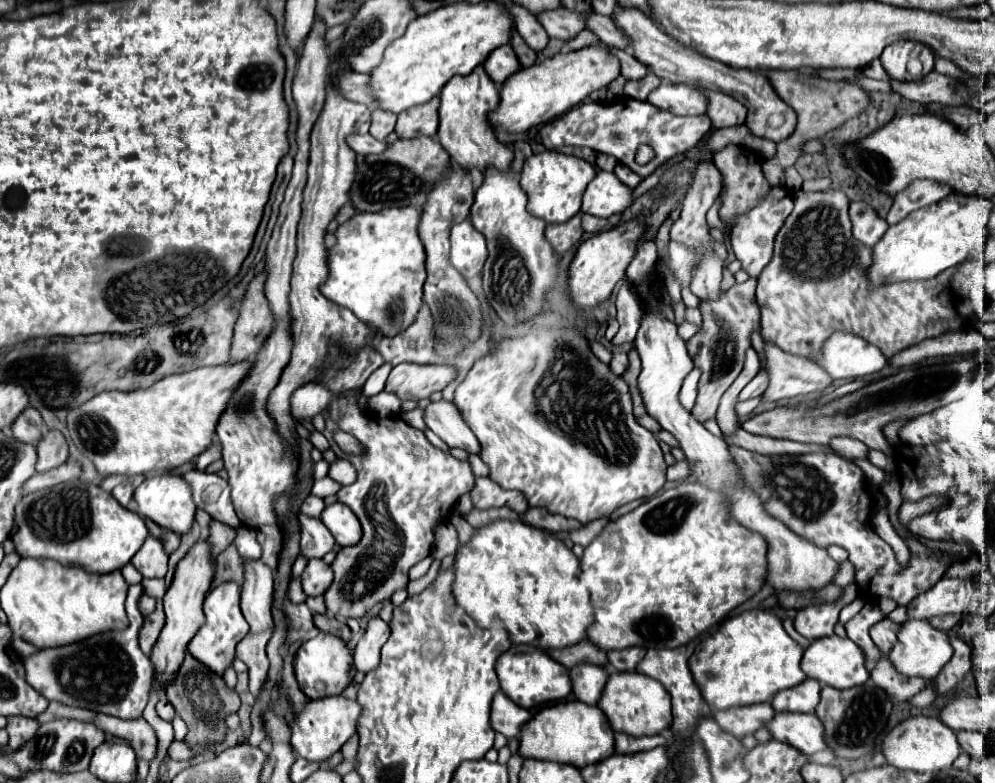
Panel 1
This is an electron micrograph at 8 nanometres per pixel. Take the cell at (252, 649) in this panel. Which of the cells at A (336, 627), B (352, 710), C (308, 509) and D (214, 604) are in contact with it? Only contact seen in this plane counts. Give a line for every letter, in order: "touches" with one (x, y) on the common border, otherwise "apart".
A: apart
B: apart
C: apart
D: touches (237, 643)

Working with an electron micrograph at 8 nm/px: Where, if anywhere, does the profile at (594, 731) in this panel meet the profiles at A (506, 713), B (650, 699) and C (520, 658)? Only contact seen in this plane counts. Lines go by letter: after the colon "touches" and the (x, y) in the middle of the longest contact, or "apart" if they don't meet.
A: touches (523, 725)
B: touches (606, 717)
C: touches (553, 702)

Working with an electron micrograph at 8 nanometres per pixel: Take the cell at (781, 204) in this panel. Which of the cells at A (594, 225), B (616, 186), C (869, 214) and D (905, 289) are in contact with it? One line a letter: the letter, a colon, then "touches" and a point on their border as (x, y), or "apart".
A: apart
B: apart
C: apart
D: touches (776, 234)

